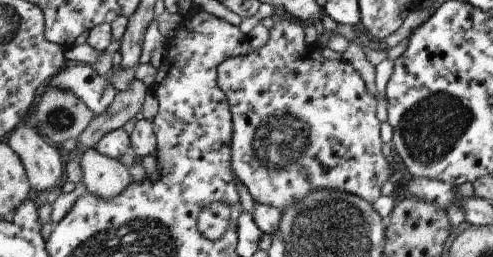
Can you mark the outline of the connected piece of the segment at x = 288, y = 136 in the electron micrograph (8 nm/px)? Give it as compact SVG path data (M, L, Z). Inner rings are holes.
M285 19L278 21L271 28L271 38L269 44L258 50L254 49L250 54L242 54L236 58L226 60L220 68L218 68L218 83L222 90L226 92L229 98L230 108L233 112L233 170L236 175L252 194L256 203L274 206L280 211L290 208L292 204L297 204L298 200L305 200L305 196L309 196L314 190L334 190L341 192L352 192L354 196L360 196L364 200L368 200L370 204L375 205L376 200L382 197L382 186L386 180L390 180L392 171L390 170L389 161L386 160L382 147L385 146L380 138L380 128L382 122L377 116L377 100L376 97L366 88L364 78L358 74L358 70L352 66L352 62L348 60L330 60L324 56L324 48L319 45L306 44L306 36L304 36L304 24L295 19Z

